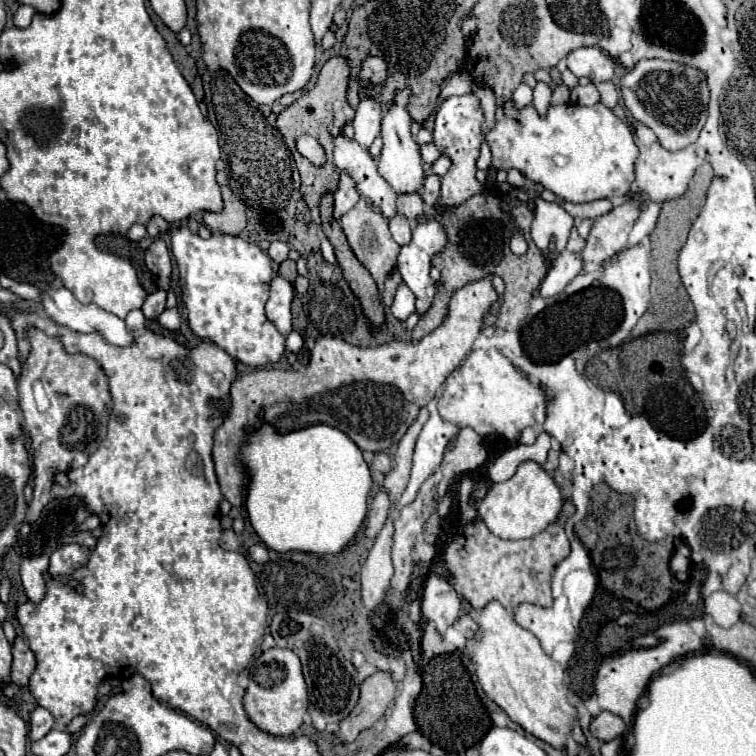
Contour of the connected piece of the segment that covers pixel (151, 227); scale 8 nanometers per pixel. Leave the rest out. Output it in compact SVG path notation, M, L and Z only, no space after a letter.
M153 215L149 221L147 221L147 233L151 235L151 237L157 237L159 233L165 233L167 231L167 227L169 227L169 223L163 219L163 217L159 217L159 215Z

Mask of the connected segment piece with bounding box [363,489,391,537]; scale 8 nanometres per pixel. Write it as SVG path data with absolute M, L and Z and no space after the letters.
M379 489L377 495L373 497L369 513L367 513L367 521L365 521L365 529L363 529L367 537L375 537L381 531L387 515L389 515L389 507L391 507L391 499L389 499L387 491Z

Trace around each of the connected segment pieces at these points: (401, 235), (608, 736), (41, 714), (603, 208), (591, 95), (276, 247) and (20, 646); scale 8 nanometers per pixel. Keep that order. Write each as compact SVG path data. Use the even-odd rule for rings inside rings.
M395 215L393 219L389 219L389 229L399 245L407 245L411 241L411 225L403 215Z
M603 711L601 715L597 715L597 717L591 721L589 731L591 731L597 739L601 739L601 741L611 741L611 739L621 737L621 735L627 731L627 725L623 723L621 717Z
M37 707L37 709L31 713L31 731L29 731L29 737L31 737L33 741L43 739L43 737L53 729L53 723L55 723L53 715L51 715L47 709Z
M599 199L599 201L591 201L591 203L583 203L583 205L575 205L575 203L565 203L563 209L573 217L573 219L597 219L605 213L611 211L611 201L607 199Z
M589 83L587 87L577 85L571 89L571 101L581 103L581 105L595 105L599 101L599 91L593 83Z
M273 241L267 253L269 253L269 257L271 257L275 263L283 263L283 261L287 261L289 245L287 245L287 243L283 243L283 241Z
M23 637L13 641L13 663L11 663L11 681L17 685L27 685L31 673L35 671L35 655L29 649L29 643Z

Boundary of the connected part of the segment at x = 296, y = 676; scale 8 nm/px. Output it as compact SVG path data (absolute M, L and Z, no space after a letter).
M273 647L261 653L251 667L251 683L243 697L243 709L247 717L265 733L273 737L291 737L303 723L307 711L307 687L301 673L297 655L289 649Z

